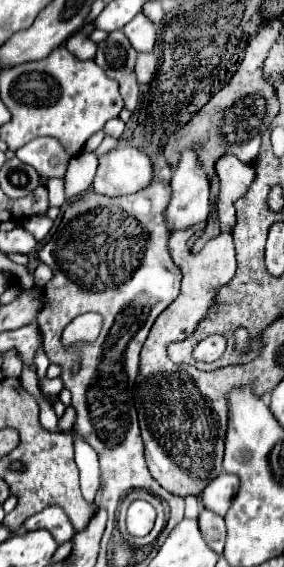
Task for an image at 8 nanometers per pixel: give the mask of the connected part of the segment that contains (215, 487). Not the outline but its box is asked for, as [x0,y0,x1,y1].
[202,473,240,515]

